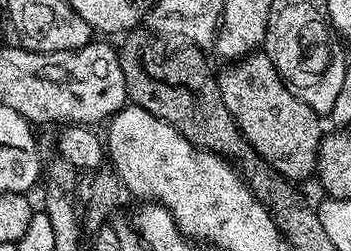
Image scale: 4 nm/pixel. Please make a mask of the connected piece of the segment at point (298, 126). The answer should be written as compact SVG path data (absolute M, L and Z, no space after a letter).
M265 53L243 55L231 62L230 67L216 82L228 113L234 118L242 136L284 178L291 181L306 179L315 174L318 166L318 146L323 141L323 120L300 97L286 88L286 82L278 76L276 65Z

